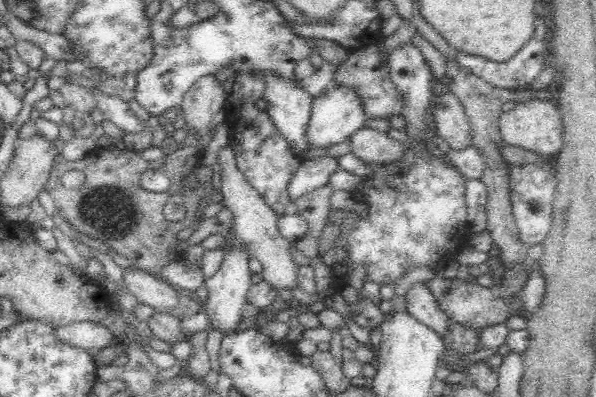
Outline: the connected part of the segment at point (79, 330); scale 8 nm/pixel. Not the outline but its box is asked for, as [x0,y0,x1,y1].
[55,320,112,350]

